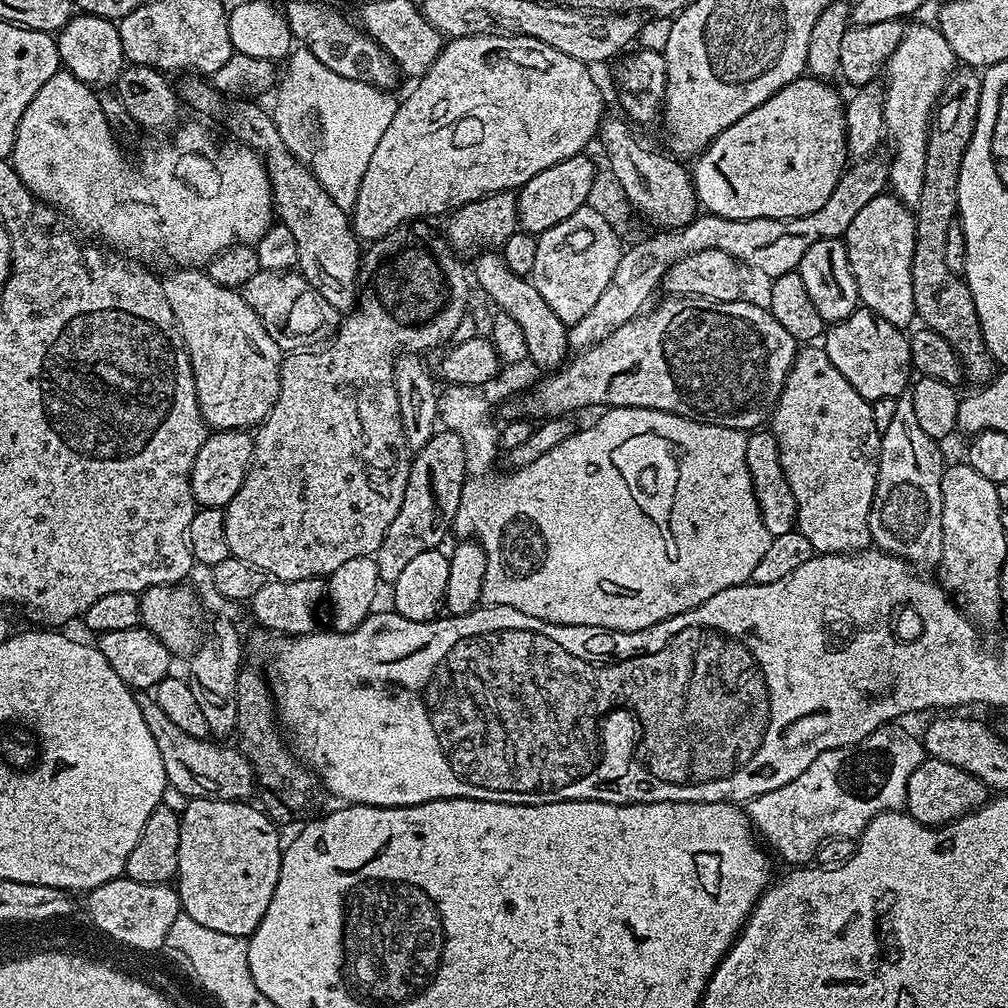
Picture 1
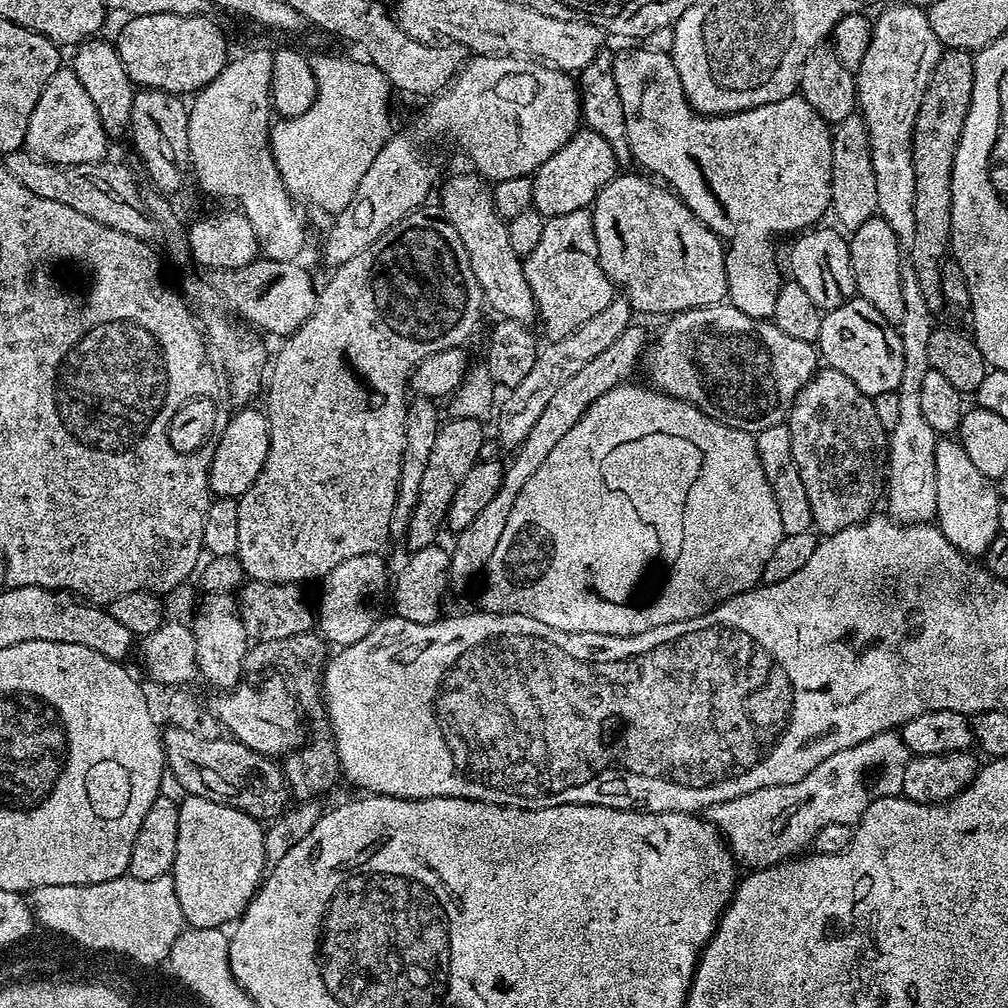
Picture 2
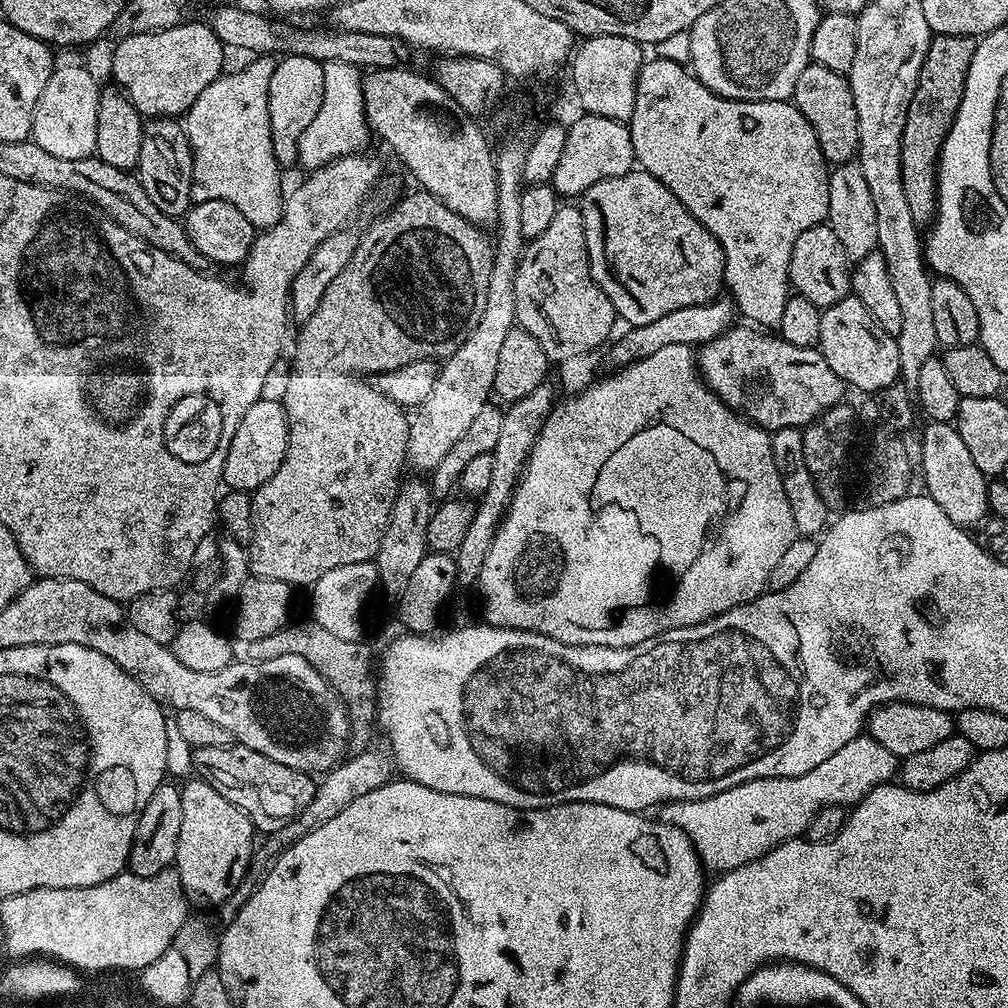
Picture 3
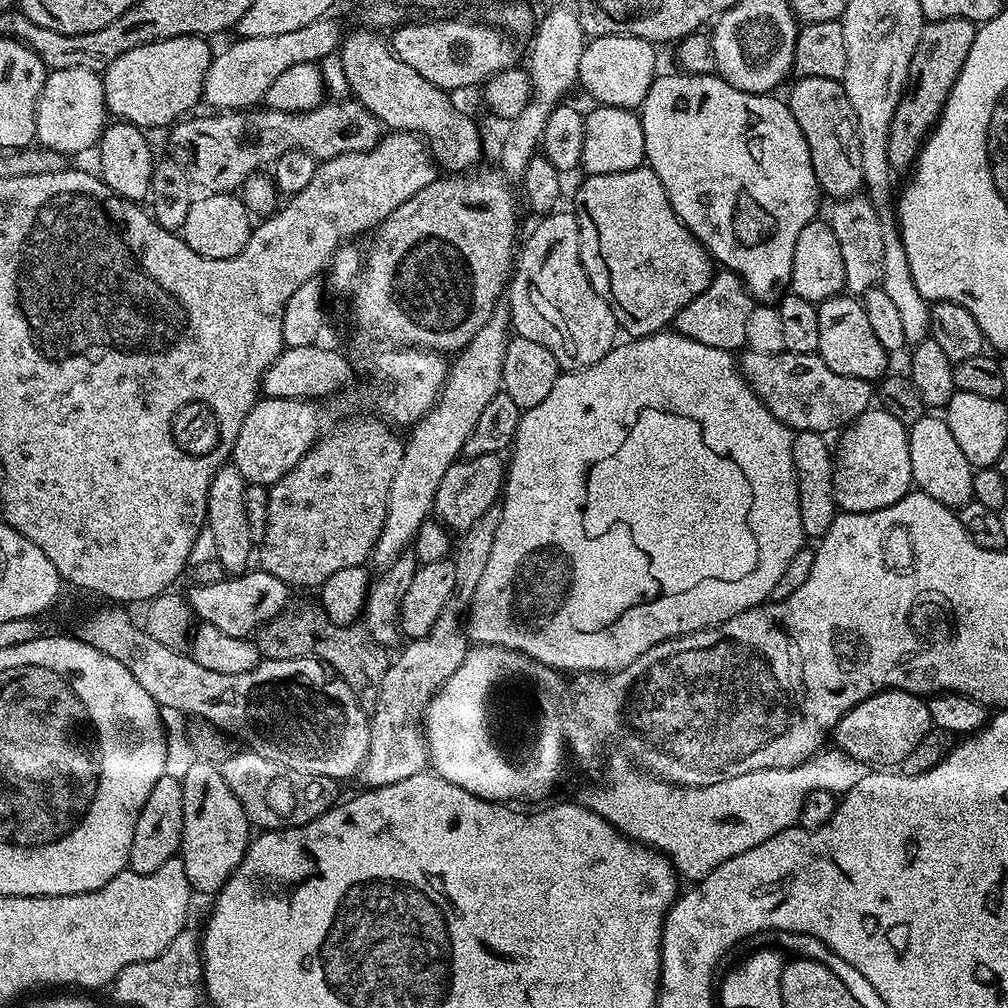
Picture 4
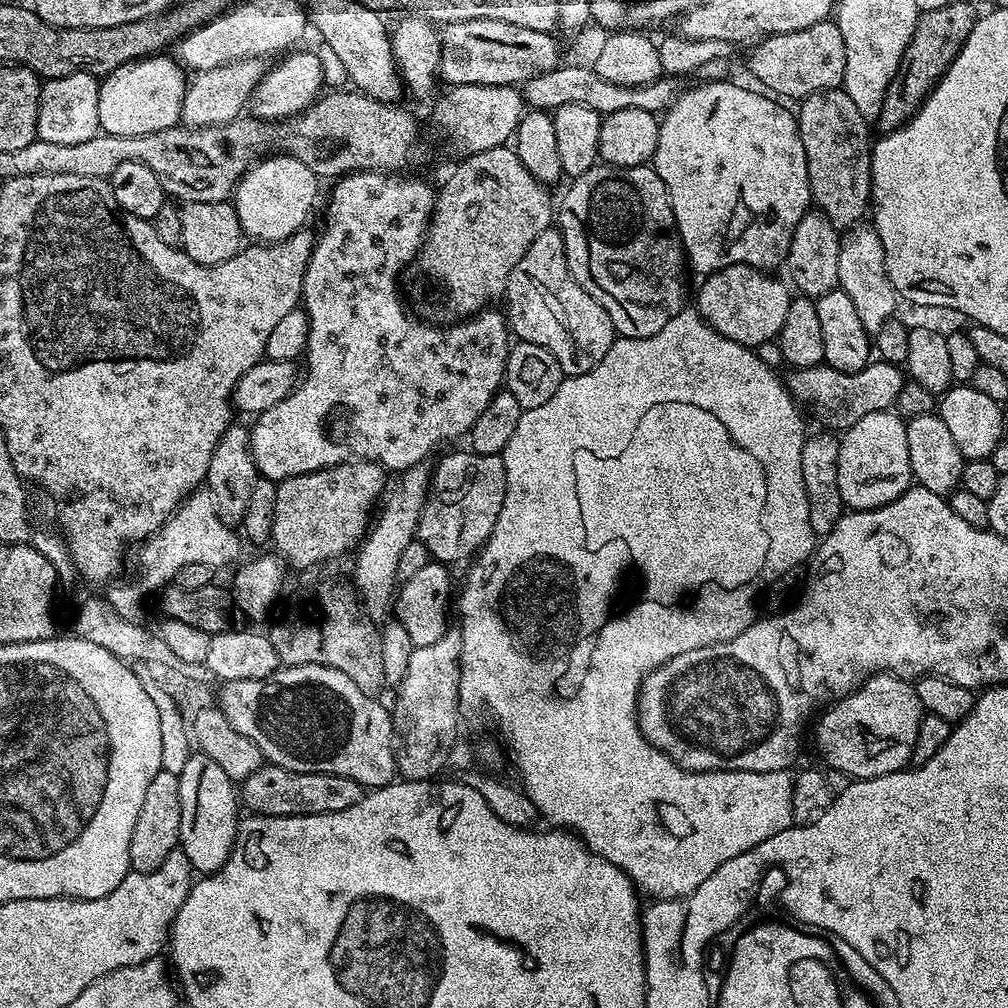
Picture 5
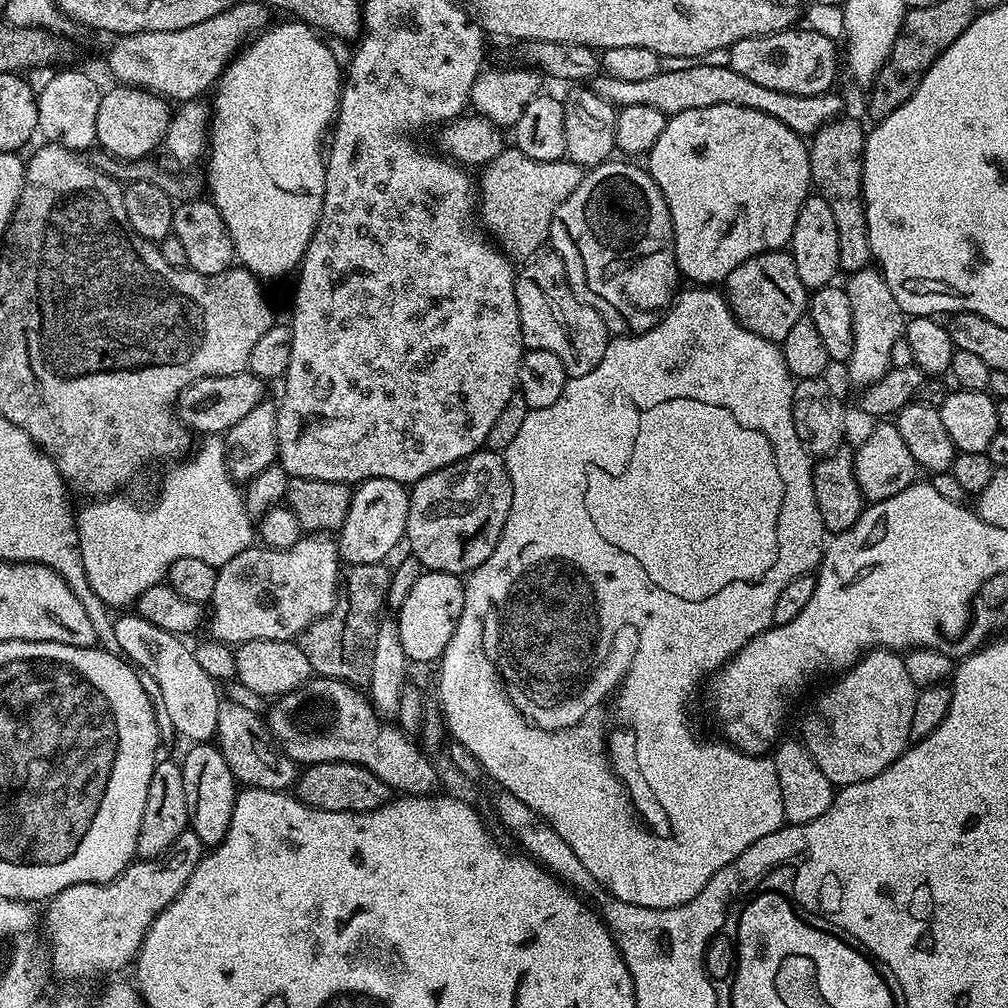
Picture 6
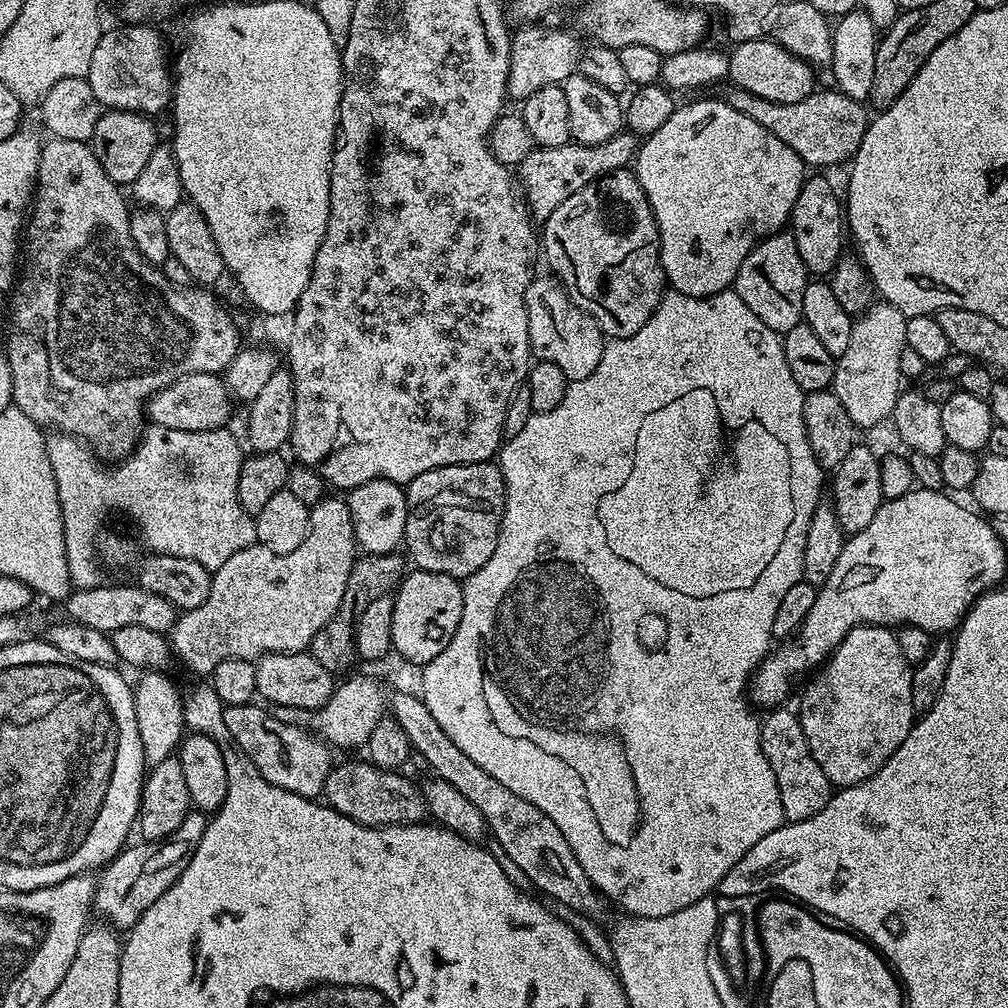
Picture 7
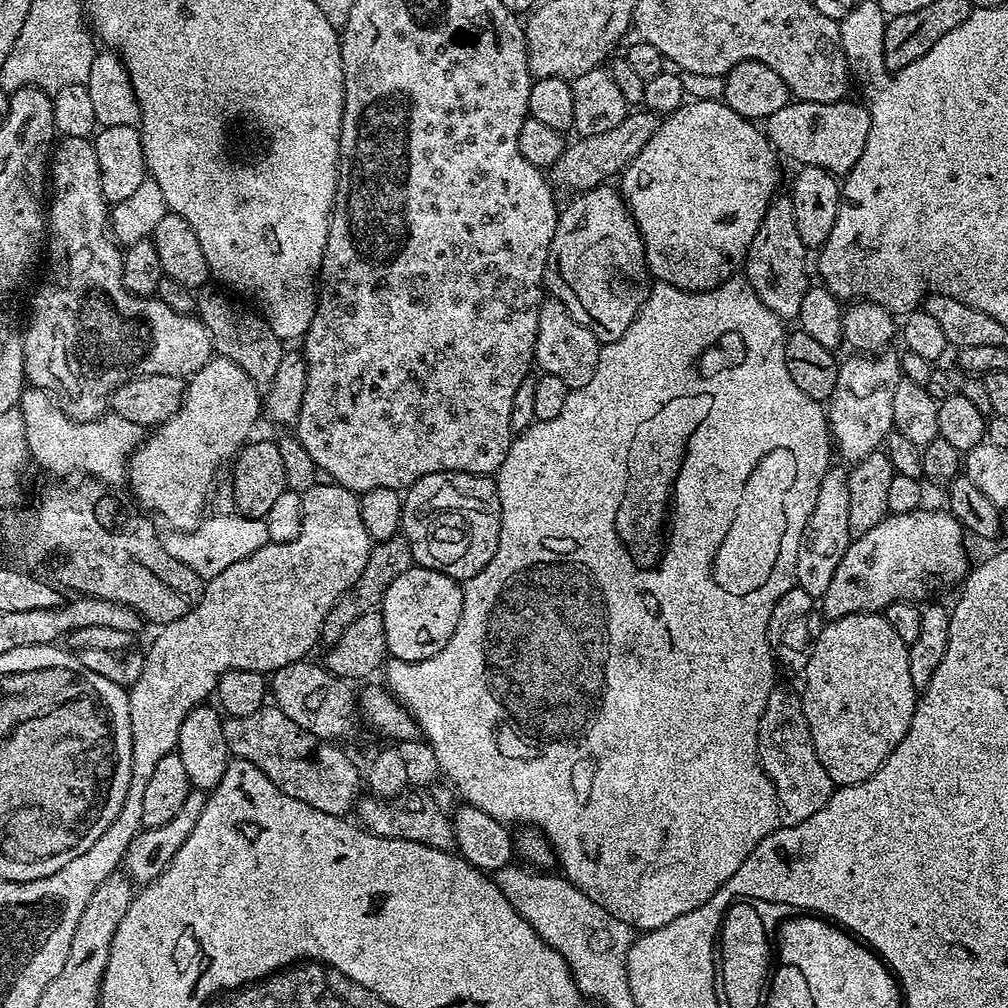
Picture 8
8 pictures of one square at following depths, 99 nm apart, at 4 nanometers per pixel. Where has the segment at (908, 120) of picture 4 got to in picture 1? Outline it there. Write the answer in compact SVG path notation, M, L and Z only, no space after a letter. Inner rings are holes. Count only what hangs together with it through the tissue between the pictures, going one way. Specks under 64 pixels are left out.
M957 66L948 75L946 86L940 92L928 126L926 142L926 170L922 178L922 198L914 209L916 218L916 241L912 281L914 282L914 306L919 323L934 330L954 346L964 367L965 381L983 386L997 375L998 365L982 338L978 322L978 310L974 310L974 298L964 279L946 266L946 234L950 226L957 223L958 174L962 170L962 158L978 118L978 106L982 94L982 76L977 69Z

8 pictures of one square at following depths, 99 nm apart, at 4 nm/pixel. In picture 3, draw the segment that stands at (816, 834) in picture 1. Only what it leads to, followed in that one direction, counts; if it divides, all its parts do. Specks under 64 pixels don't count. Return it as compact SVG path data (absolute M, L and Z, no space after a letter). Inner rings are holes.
M861 734L842 750L830 754L826 762L814 766L814 770L806 770L806 774L794 778L762 778L742 782L742 786L734 786L730 790L722 790L722 794L707 796L701 800L677 800L675 804L665 804L662 808L662 819L665 824L672 824L680 828L690 838L690 842L696 848L696 855L700 857L700 863L705 869L713 873L723 874L734 870L738 866L746 866L746 862L754 862L762 858L770 850L774 850L780 844L788 840L803 837L807 833L810 822L818 810L826 806L855 806L860 803L870 790L889 783L897 775L898 758L890 754L888 750L872 736Z

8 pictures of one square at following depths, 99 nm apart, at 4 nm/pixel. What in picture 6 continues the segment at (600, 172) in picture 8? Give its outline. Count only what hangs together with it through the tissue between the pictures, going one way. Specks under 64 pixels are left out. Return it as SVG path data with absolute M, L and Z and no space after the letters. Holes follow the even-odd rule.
M514 146L505 147L490 163L479 169L478 176L478 220L489 237L509 257L532 258L549 243L548 231L554 218L554 210L578 190L585 169L567 158L554 162L538 162L526 158L522 150Z

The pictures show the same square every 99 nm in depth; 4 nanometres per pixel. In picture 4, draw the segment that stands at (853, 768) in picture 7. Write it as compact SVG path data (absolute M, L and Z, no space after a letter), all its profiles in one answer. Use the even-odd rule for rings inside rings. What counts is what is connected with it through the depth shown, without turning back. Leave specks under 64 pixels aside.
M887 688L858 702L847 712L834 729L834 744L840 751L858 758L866 766L900 766L906 754L926 738L932 728L928 705L909 692ZM836 736L836 740L835 740Z

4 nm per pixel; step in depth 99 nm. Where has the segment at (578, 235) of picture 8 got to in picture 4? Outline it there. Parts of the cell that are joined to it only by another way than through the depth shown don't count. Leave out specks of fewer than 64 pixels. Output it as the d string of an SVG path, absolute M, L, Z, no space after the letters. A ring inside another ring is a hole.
M641 166L630 170L629 172L619 172L618 174L598 174L597 176L588 176L580 184L580 189L576 192L576 205L574 211L578 218L578 234L580 235L580 245L582 246L582 266L594 286L594 290L614 310L614 318L621 329L624 328L632 338L642 336L653 336L655 332L665 331L675 321L676 315L680 313L698 294L706 290L706 286L711 282L714 275L714 261L709 256L708 251L696 241L694 234L678 218L678 214L672 209L670 198L652 169L647 166Z

